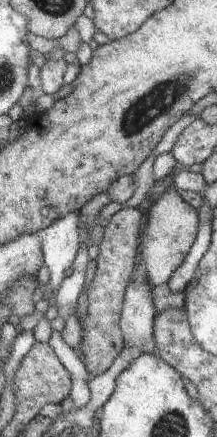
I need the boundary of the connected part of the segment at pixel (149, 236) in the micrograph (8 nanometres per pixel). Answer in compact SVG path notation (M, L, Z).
M174 185L154 203L145 215L145 224L140 244L139 262L146 265L146 278L151 288L166 284L172 273L184 262L197 237L199 214L197 209L186 203Z

